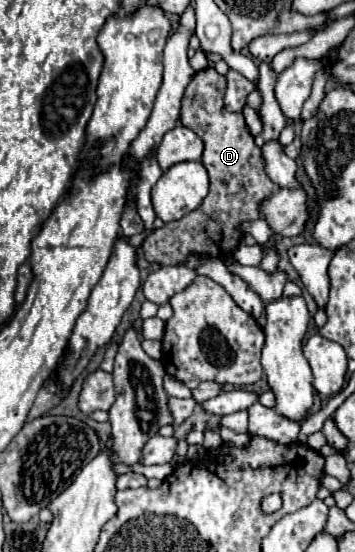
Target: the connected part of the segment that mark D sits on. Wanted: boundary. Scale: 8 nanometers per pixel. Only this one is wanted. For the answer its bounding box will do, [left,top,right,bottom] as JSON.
[143,67,277,265]

